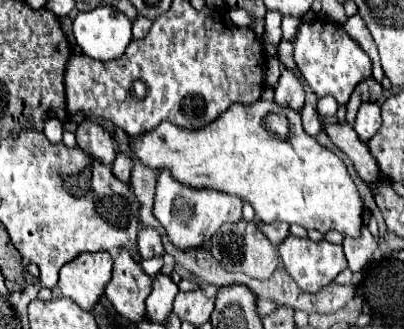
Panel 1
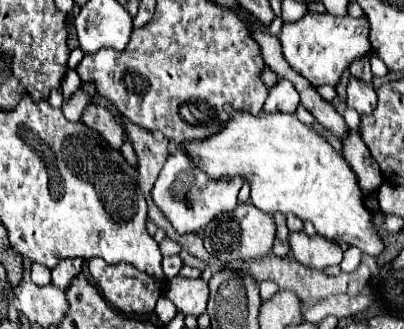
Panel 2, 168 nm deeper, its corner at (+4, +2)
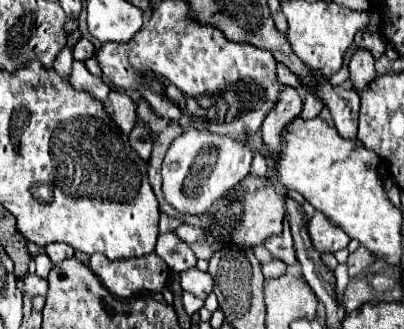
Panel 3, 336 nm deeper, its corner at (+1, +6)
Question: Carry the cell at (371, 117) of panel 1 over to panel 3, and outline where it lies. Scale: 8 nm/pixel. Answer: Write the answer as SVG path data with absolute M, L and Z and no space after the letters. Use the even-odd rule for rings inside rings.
M356 50L348 62L348 68L350 68L350 82L358 94L364 92L368 88L368 84L376 78L374 58L366 50Z

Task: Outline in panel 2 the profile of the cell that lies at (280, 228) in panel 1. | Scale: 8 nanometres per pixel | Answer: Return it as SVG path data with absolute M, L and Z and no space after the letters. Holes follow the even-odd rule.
M275 214L275 222L277 222L277 234L275 234L275 246L273 246L273 254L279 258L289 256L291 246L289 246L289 230L287 230L287 222L283 214Z

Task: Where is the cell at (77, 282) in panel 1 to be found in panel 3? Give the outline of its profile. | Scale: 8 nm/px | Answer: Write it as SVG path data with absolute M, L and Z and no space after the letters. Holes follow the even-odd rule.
M56 242L56 244L48 244L48 246L46 246L46 254L50 256L52 264L58 266L58 264L64 262L66 258L72 258L72 256L74 256L74 250L72 250L68 244Z

